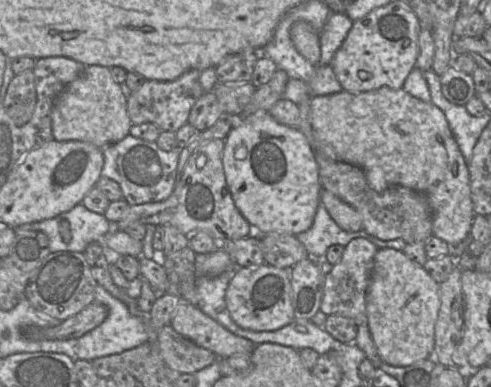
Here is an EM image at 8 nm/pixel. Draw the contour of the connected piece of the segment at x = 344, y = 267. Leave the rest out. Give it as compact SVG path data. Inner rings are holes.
M354 238L345 247L341 259L334 265L327 265L322 261L325 274L324 291L320 304L320 311L328 315L339 315L351 318L357 325L357 336L354 343L365 353L375 367L385 363L380 358L371 337L366 315L366 291L373 269L374 256L378 247L365 238Z

